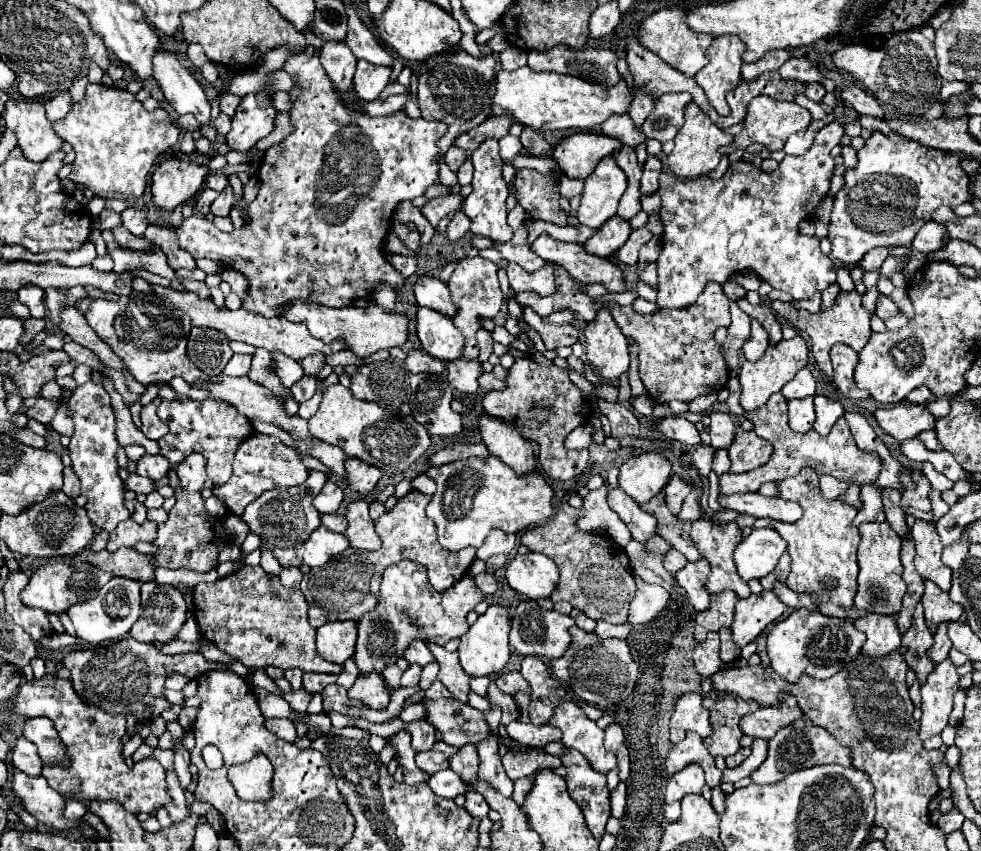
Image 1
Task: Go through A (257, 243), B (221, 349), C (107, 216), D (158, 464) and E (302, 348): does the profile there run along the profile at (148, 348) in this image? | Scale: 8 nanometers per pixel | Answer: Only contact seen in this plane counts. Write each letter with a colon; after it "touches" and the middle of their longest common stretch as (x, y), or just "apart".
A: apart
B: touches (198, 367)
C: apart
D: apart
E: touches (174, 307)

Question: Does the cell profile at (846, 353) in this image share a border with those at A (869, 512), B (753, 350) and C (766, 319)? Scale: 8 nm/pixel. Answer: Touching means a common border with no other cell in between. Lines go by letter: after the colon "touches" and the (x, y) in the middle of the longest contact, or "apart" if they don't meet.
A: apart
B: apart
C: apart

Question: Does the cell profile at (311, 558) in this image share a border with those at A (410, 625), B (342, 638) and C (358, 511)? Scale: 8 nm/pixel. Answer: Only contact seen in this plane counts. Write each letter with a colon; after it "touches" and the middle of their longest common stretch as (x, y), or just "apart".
A: apart
B: apart
C: touches (347, 539)

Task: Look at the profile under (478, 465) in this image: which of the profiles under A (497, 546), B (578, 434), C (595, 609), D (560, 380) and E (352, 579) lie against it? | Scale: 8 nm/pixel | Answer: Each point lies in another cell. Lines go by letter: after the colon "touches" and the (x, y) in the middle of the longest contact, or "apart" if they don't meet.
A: touches (496, 529)
B: apart
C: touches (542, 523)
D: touches (542, 471)
E: touches (437, 534)

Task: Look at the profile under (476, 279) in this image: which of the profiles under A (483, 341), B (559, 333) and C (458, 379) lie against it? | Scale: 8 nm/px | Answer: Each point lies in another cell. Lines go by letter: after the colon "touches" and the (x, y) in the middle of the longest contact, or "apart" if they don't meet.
A: touches (476, 343)
B: apart
C: touches (469, 358)

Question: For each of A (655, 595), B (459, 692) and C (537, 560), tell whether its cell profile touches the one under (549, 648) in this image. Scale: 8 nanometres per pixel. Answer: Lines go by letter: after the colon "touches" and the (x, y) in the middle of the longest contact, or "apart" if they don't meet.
A: apart
B: apart
C: touches (531, 598)

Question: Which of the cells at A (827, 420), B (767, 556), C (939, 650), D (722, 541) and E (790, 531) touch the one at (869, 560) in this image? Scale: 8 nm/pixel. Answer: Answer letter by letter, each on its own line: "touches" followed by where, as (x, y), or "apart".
A: apart
B: apart
C: apart
D: apart
E: touches (858, 567)

